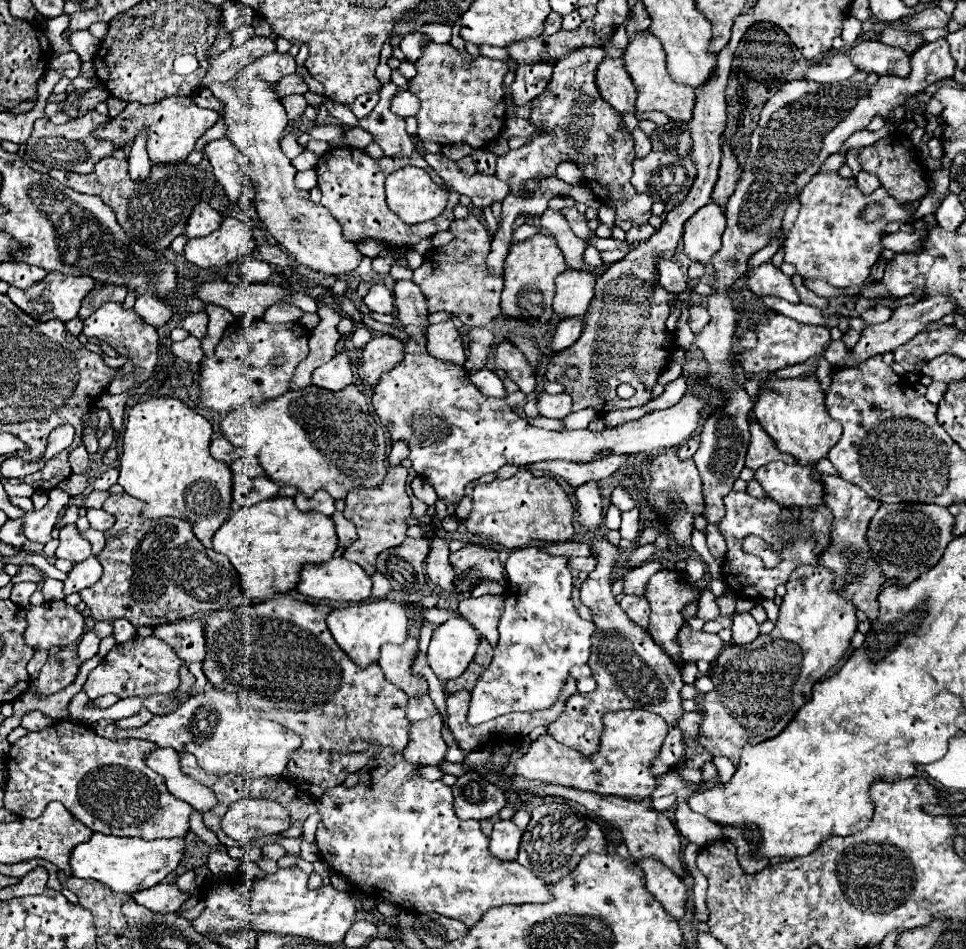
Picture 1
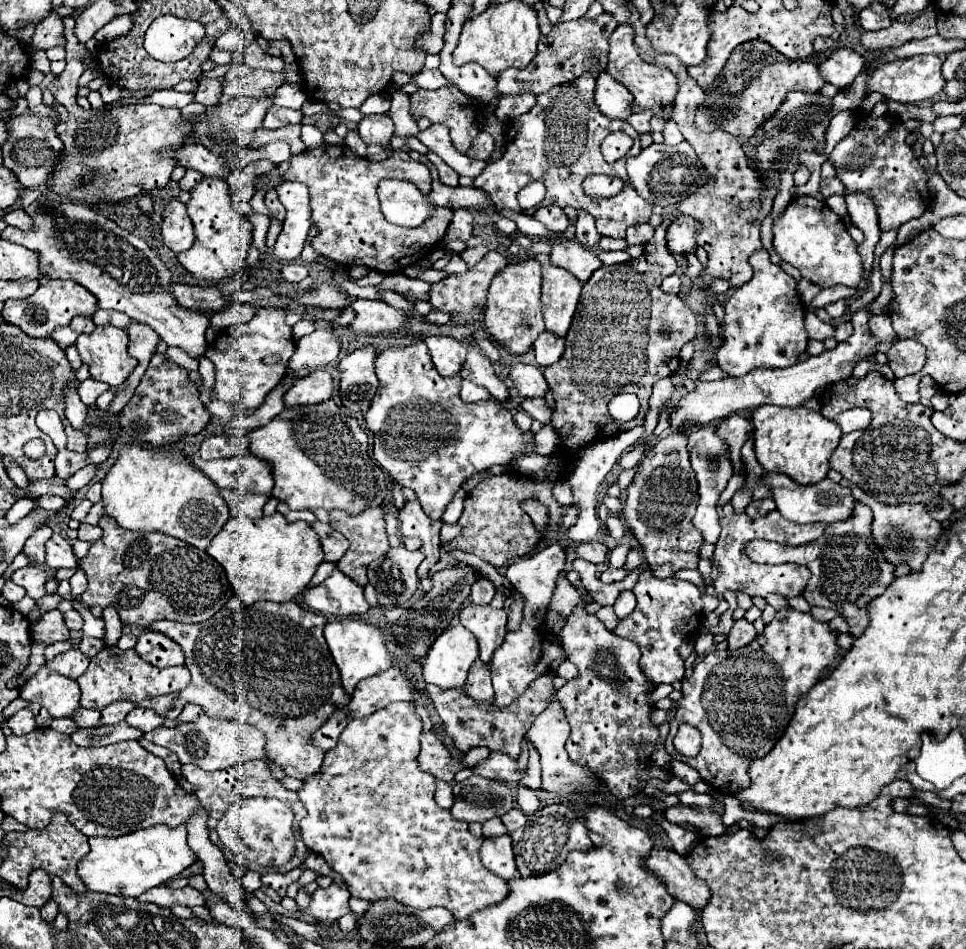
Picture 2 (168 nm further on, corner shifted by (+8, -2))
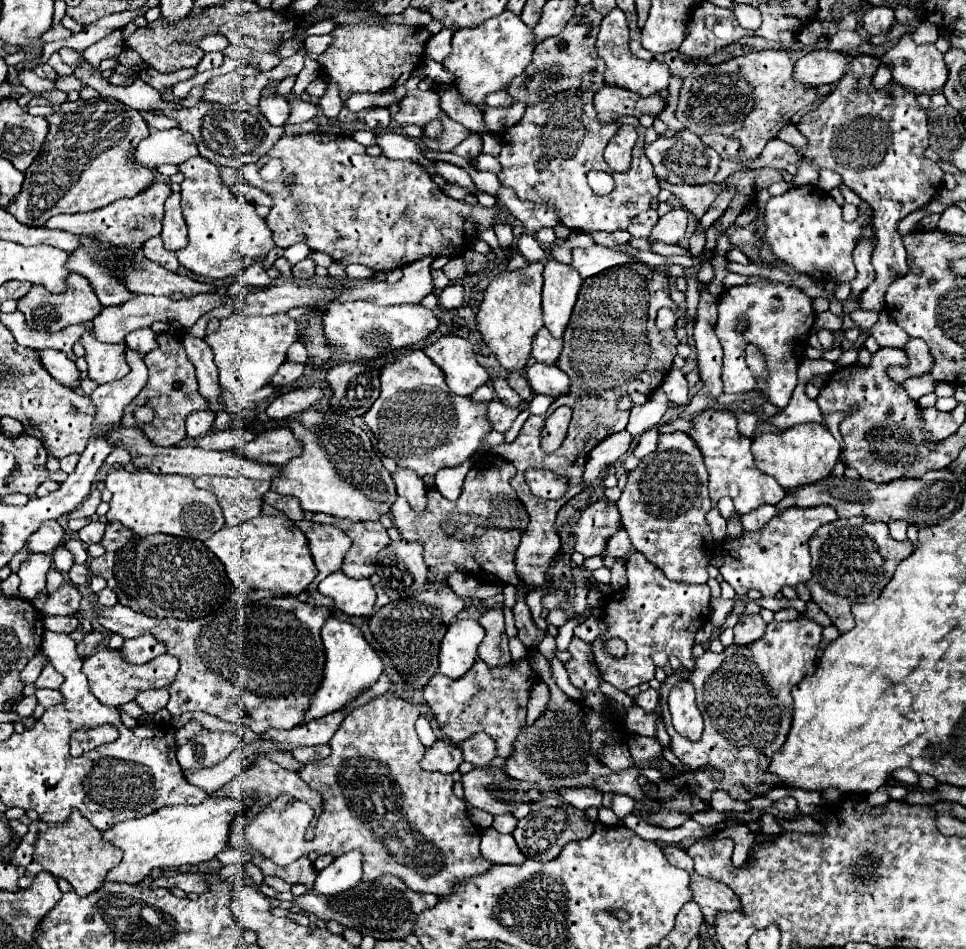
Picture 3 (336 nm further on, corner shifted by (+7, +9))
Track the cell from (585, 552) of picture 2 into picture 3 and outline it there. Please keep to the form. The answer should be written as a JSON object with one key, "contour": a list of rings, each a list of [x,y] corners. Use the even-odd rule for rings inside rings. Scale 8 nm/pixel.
{"contour":[[[619,528],[609,540],[607,540],[607,548],[603,552],[603,556],[611,556],[611,558],[623,558],[627,556],[631,550],[631,542],[629,536],[623,528]]]}

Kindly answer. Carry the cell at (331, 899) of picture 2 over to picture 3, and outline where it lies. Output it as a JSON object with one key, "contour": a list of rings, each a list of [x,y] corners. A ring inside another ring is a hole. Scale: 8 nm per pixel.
{"contour":[[[357,850],[343,854],[341,858],[335,858],[331,866],[319,872],[313,890],[321,896],[335,896],[341,894],[361,880],[361,854]]]}

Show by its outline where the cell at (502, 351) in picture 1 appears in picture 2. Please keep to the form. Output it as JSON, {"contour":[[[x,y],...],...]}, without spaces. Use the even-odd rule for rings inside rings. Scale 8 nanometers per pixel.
{"contour":[[[518,363],[510,371],[510,379],[522,397],[546,397],[550,391],[542,367]]]}

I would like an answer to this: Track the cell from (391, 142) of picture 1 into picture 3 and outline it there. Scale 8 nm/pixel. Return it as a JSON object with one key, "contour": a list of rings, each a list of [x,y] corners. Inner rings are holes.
{"contour":[[[369,108],[365,114],[365,124],[371,132],[383,132],[389,126],[389,110],[387,108]]]}

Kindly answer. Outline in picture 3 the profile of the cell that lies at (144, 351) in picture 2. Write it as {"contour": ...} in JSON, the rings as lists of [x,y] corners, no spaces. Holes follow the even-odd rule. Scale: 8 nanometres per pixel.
{"contour":[[[141,328],[141,330],[135,330],[129,336],[125,336],[125,344],[127,344],[127,348],[133,348],[141,356],[145,356],[157,348],[157,334],[151,328]]]}

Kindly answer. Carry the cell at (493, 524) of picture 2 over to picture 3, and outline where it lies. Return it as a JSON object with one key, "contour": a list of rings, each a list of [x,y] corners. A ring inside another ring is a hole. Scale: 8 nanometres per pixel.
{"contour":[[[485,454],[469,470],[463,484],[463,494],[457,502],[449,502],[437,490],[431,490],[427,512],[415,514],[405,498],[397,498],[391,506],[393,524],[405,540],[423,544],[423,558],[427,566],[455,562],[469,572],[485,574],[495,584],[517,586],[519,576],[515,570],[515,550],[529,524],[529,516],[517,498],[507,498],[517,496],[509,486],[513,476],[515,468],[511,462],[501,456]]]}

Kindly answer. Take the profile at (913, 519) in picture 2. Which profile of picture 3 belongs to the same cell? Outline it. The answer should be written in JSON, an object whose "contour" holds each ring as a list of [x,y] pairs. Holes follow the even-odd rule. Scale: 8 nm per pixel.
{"contour":[[[891,520],[889,522],[889,534],[895,540],[905,540],[907,528],[909,528],[909,524],[905,524],[905,520]]]}

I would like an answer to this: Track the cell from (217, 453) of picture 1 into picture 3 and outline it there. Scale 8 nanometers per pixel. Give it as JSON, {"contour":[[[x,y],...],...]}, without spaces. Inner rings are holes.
{"contour":[[[219,430],[219,432],[207,432],[199,446],[203,450],[237,450],[251,442],[255,434],[251,430]]]}

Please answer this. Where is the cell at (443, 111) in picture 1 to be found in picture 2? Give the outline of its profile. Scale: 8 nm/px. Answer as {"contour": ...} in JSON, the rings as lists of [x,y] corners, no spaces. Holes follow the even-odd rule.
{"contour":[[[444,87],[438,91],[426,91],[420,89],[414,95],[410,95],[410,115],[418,121],[422,117],[428,117],[432,123],[444,123],[450,129],[450,137],[452,143],[456,147],[456,151],[466,153],[468,147],[472,145],[472,139],[480,133],[476,117],[480,113],[480,103],[468,95],[464,95],[458,87]]]}

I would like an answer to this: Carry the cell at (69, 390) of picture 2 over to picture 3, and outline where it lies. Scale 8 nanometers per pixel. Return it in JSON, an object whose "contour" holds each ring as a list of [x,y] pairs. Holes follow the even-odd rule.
{"contour":[[[41,350],[41,364],[47,368],[47,372],[61,382],[63,386],[71,386],[79,380],[79,368],[75,362],[71,362],[63,352],[59,350]]]}

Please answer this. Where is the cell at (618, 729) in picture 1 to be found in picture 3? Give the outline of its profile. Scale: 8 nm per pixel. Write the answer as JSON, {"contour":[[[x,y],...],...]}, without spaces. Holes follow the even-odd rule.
{"contour":[[[477,734],[477,736],[471,736],[469,740],[461,742],[459,748],[463,750],[463,758],[467,762],[471,762],[475,768],[479,766],[487,766],[495,754],[497,754],[497,744],[493,738],[485,736],[485,734]]]}

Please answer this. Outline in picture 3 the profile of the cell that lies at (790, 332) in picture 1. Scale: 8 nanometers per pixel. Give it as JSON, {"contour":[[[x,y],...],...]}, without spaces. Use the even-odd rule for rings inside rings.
{"contour":[[[757,280],[743,286],[733,286],[721,294],[719,300],[719,318],[717,318],[717,338],[723,346],[723,390],[725,392],[747,392],[751,390],[751,372],[745,364],[745,346],[755,344],[767,358],[771,376],[765,382],[765,394],[769,402],[779,408],[789,404],[789,396],[797,386],[795,366],[805,358],[807,340],[815,324],[815,312],[811,298],[801,292],[797,286],[783,282]],[[745,320],[745,328],[737,330],[739,322]]]}

